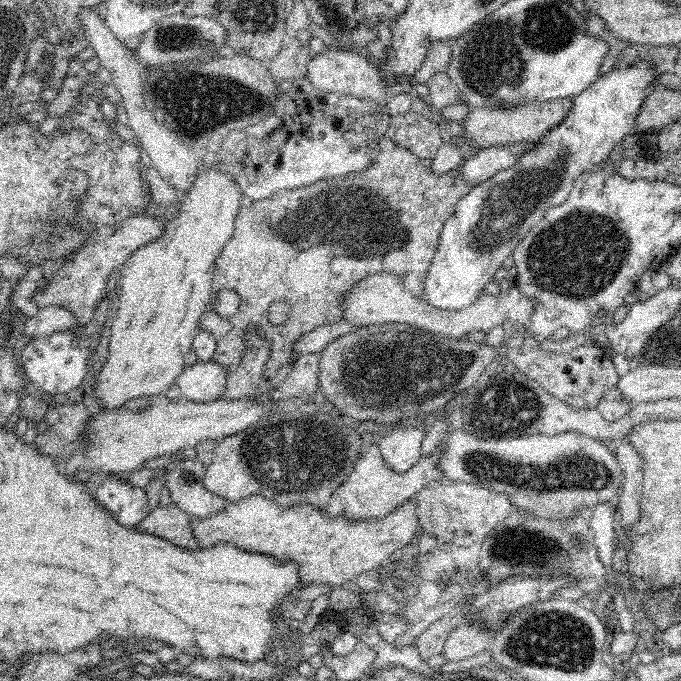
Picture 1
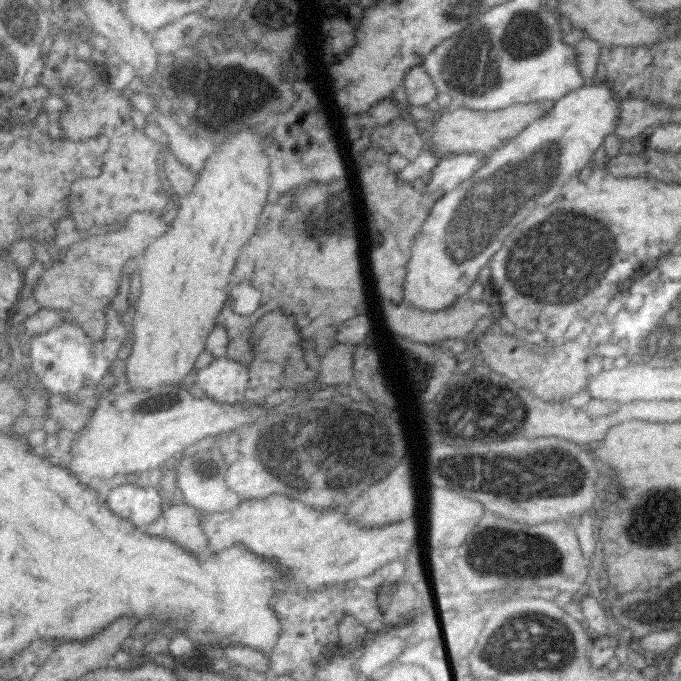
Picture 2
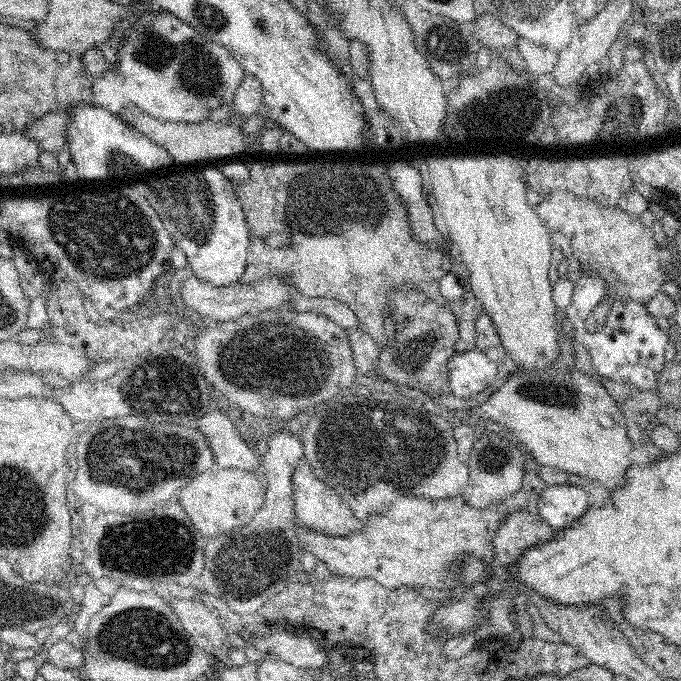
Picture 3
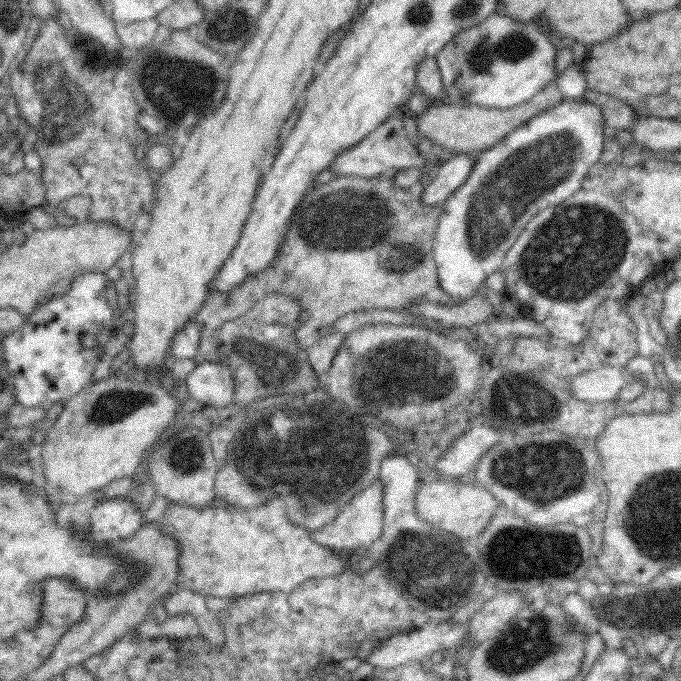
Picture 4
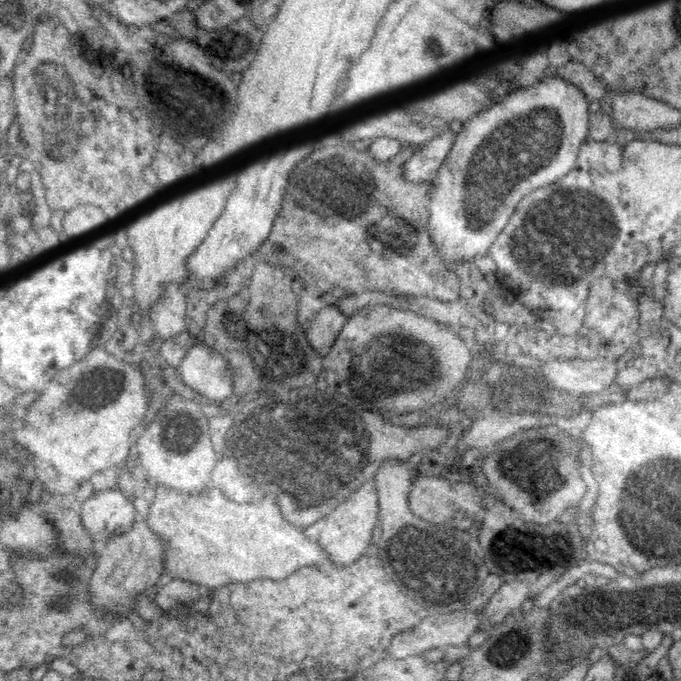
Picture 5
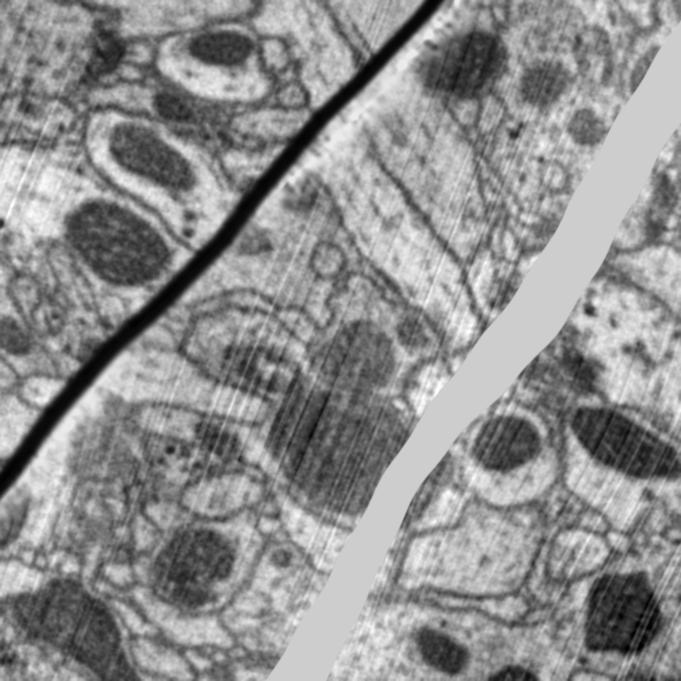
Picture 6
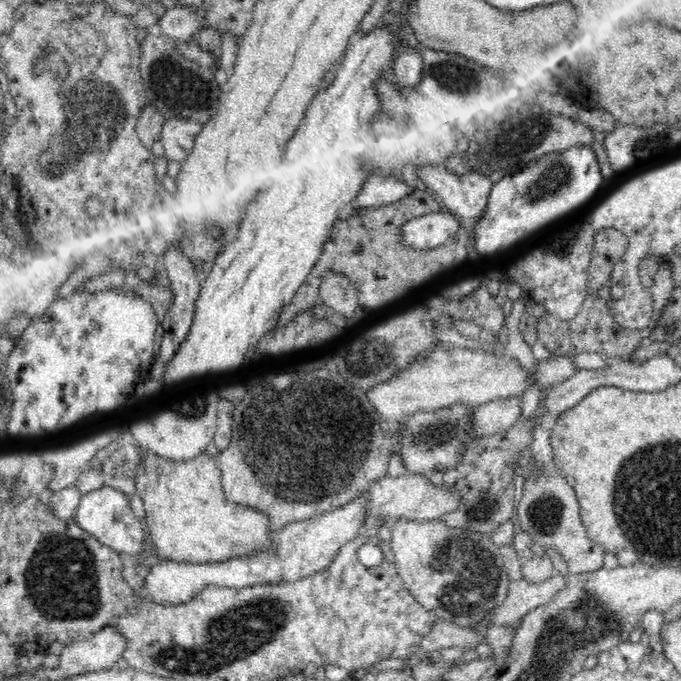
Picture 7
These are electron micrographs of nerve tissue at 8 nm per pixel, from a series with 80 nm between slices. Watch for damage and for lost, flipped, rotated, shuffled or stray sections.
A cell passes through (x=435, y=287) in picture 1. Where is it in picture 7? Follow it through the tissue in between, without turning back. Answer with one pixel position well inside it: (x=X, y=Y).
(x=522, y=209)

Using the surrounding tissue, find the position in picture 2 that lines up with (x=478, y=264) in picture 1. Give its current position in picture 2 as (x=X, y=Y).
(x=457, y=268)

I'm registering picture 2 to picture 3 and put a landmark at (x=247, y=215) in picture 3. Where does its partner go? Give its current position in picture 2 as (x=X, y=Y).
(x=410, y=236)

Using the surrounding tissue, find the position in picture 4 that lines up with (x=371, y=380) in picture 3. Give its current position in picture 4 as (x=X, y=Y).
(x=308, y=389)

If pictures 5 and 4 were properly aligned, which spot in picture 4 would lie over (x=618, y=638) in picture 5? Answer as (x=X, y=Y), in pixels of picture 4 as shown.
(x=620, y=642)

